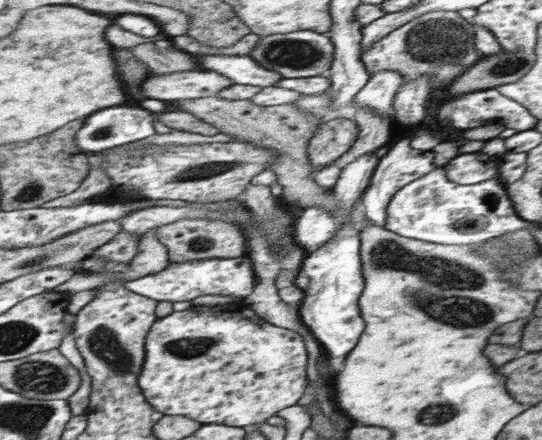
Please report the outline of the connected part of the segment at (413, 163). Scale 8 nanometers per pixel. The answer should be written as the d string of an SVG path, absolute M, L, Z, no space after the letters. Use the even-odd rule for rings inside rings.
M408 137L391 142L388 152L379 159L369 186L361 196L363 207L365 208L365 216L378 226L386 224L386 218L389 217L389 203L392 201L394 194L398 193L398 190L438 168L438 165L434 165L432 160L432 151L421 152L418 149L413 149L410 145Z

